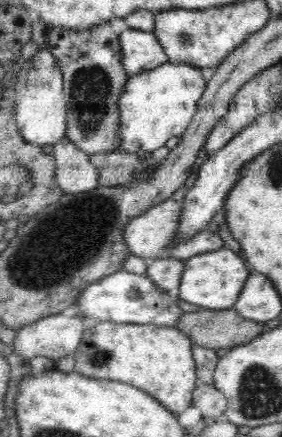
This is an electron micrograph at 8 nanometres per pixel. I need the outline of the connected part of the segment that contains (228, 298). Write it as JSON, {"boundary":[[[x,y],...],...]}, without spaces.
{"boundary":[[[225,246],[192,256],[184,260],[184,263],[185,270],[178,290],[180,299],[212,311],[231,308],[241,294],[243,285],[249,276],[249,265],[244,256],[238,249],[231,250]]]}

